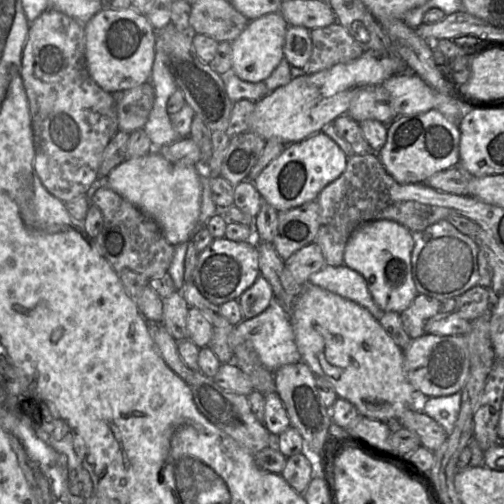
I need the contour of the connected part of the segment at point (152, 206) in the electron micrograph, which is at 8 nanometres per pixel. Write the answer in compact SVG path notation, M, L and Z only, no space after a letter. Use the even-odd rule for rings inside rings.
M153 149L145 156L128 158L120 163L110 171L102 184L154 219L172 246L189 242L198 228L202 194L198 165L172 163L159 150Z

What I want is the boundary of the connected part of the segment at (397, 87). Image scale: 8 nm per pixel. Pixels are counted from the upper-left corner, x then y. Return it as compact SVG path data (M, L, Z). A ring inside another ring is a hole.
M413 72L392 76L382 86L389 92L397 116L423 113L435 107L435 90Z

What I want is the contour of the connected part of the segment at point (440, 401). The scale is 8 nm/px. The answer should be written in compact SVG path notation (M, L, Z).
M460 391L446 396L429 397L424 404L423 412L434 419L449 435L454 429L460 403Z

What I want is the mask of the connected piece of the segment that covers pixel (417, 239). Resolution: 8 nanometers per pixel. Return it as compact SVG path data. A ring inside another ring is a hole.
M444 219L425 230L412 232L412 239L411 270L417 294L446 300L456 298L477 286L479 246L472 237L461 233Z

